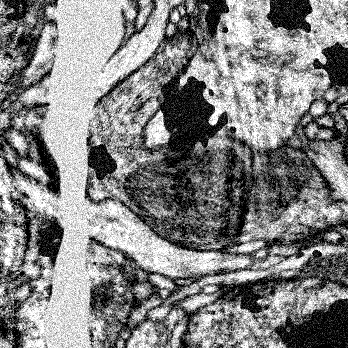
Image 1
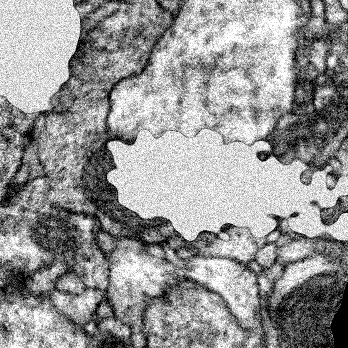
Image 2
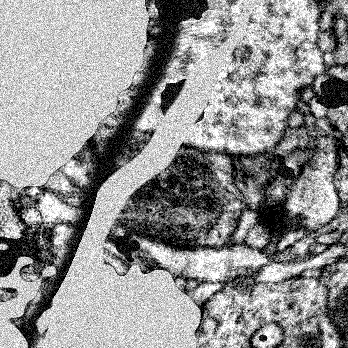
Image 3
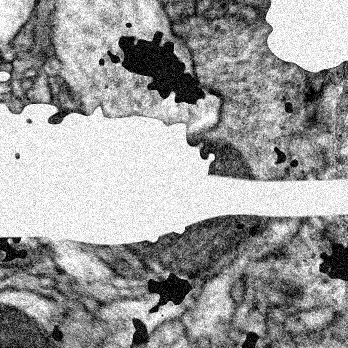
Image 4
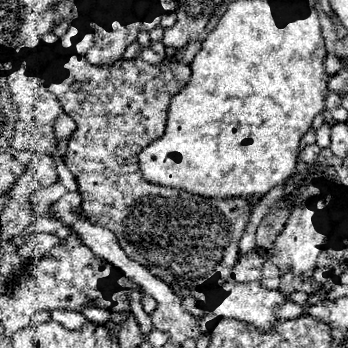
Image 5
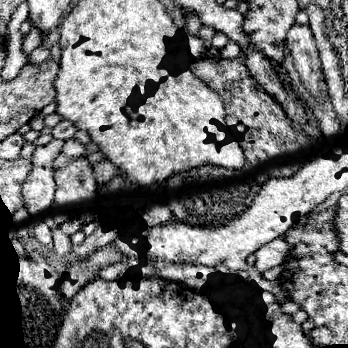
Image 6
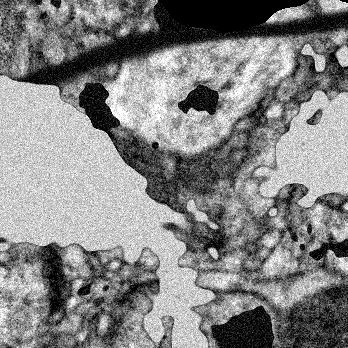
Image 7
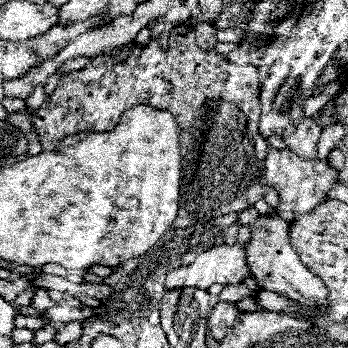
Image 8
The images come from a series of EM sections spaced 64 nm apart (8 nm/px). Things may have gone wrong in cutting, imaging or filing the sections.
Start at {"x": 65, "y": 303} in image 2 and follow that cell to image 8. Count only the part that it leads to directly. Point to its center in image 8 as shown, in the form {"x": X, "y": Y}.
{"x": 330, "y": 136}

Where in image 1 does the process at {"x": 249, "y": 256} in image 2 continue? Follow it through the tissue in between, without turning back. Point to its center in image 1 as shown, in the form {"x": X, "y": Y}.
{"x": 327, "y": 158}

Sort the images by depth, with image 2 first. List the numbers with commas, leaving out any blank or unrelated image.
2, 8, 4, 5, 3, 7, 6, 1

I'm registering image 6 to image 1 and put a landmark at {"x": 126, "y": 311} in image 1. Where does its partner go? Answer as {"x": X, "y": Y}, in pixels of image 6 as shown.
{"x": 291, "y": 289}

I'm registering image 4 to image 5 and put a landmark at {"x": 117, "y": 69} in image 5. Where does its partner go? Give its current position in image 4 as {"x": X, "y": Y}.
{"x": 247, "y": 16}

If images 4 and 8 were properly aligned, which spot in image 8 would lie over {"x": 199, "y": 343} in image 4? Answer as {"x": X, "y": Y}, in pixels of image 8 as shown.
{"x": 321, "y": 200}

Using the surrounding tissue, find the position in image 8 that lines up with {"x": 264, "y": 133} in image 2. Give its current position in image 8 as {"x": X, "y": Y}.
{"x": 146, "y": 247}

